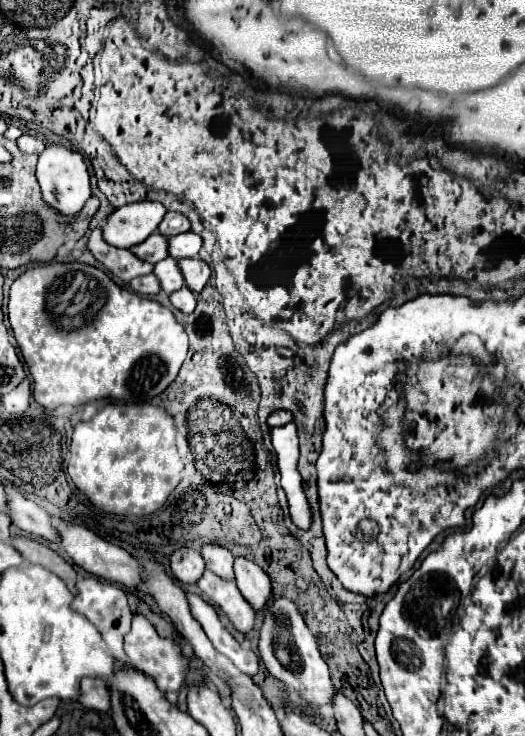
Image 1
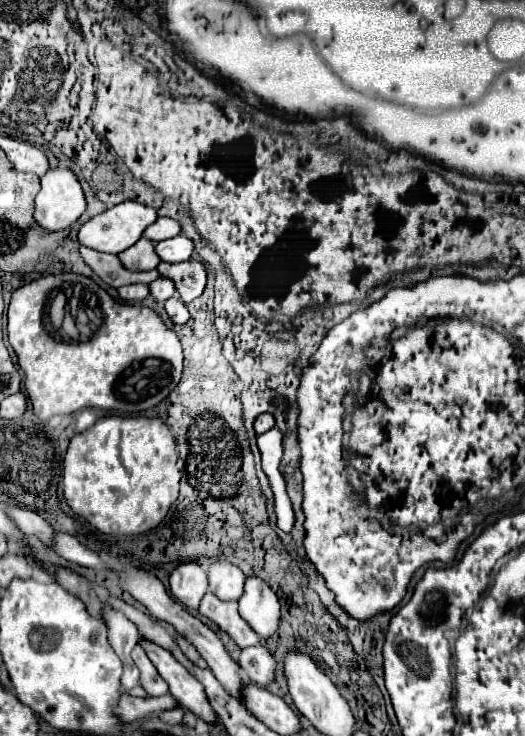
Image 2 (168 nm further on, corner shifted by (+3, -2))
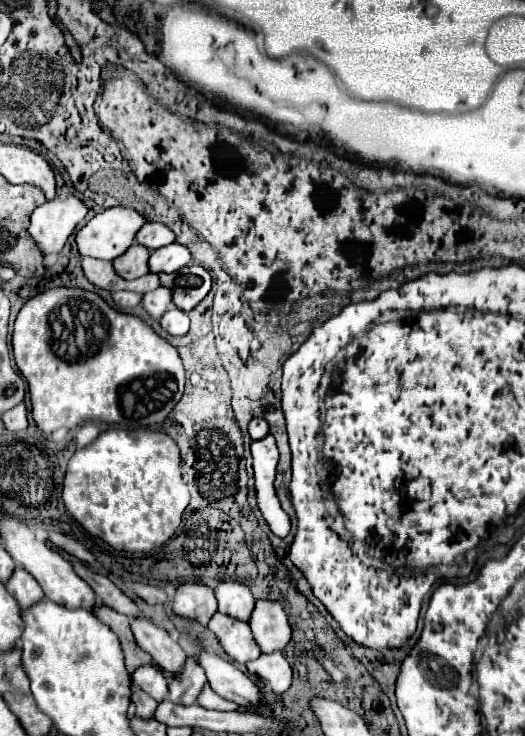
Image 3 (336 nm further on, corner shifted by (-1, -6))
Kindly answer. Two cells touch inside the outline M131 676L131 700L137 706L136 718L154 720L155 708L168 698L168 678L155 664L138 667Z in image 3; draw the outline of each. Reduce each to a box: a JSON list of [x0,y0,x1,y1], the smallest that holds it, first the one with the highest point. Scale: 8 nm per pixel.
[[131,664,169,704],[130,680,158,720]]

